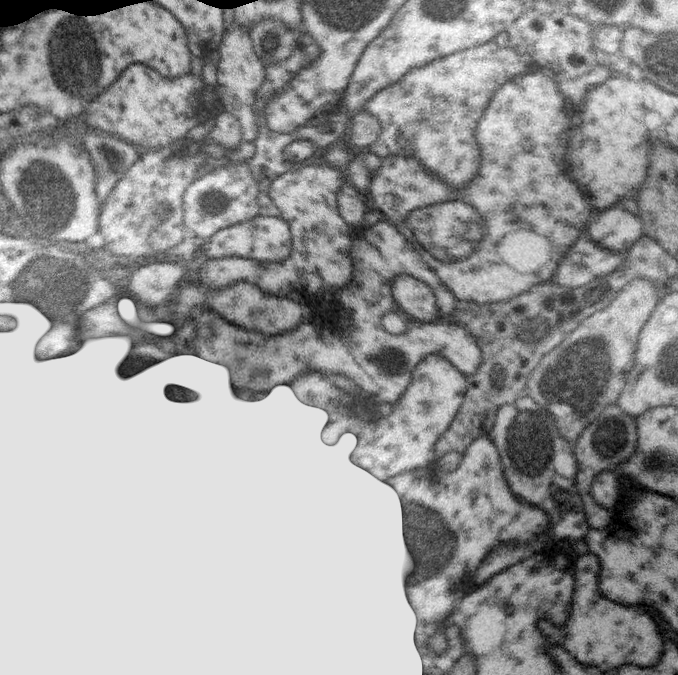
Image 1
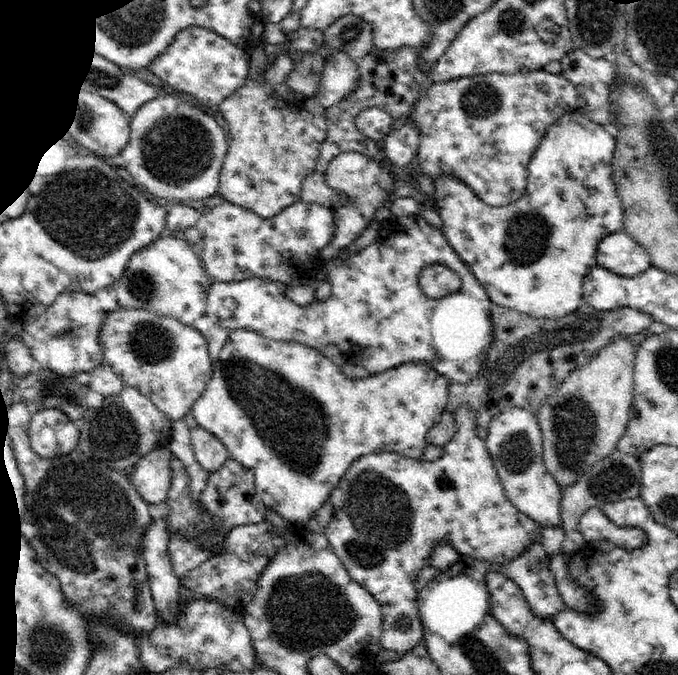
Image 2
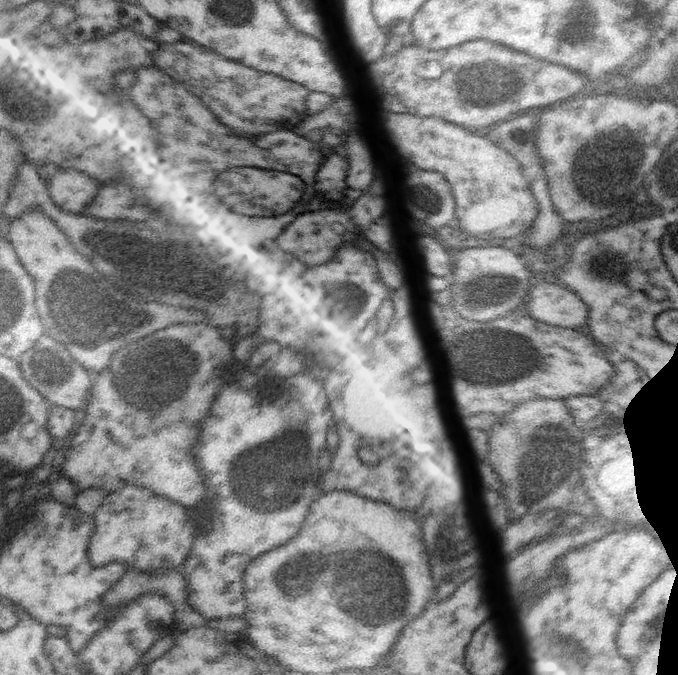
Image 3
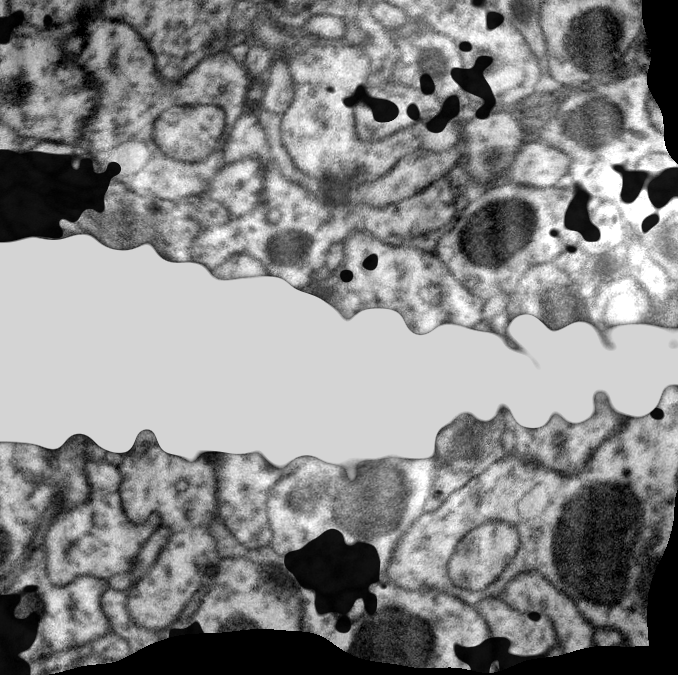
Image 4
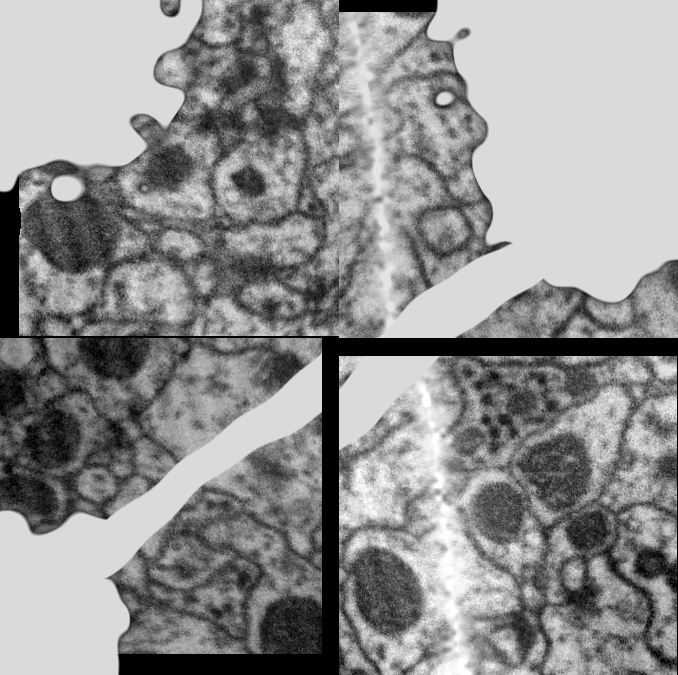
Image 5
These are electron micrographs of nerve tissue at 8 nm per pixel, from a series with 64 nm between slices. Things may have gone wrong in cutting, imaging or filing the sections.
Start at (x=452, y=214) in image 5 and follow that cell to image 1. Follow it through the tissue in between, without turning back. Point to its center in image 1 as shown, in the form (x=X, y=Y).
(x=448, y=232)

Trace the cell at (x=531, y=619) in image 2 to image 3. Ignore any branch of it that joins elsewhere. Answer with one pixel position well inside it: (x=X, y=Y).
(x=42, y=565)

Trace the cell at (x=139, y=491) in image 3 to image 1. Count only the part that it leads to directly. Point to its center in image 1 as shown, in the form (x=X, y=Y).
(x=501, y=615)

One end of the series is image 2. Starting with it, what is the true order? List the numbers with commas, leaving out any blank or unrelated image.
2, 5, 1, 4, 3

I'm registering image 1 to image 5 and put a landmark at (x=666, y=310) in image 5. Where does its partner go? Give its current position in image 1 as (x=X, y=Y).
(x=675, y=219)

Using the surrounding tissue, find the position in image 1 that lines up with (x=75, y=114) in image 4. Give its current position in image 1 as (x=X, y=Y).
(x=578, y=182)

